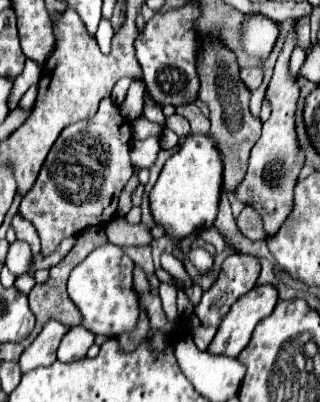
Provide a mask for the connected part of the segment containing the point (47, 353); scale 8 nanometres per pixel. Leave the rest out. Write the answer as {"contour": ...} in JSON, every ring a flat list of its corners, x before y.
{"contour":[[50,320,42,328,42,332,36,336,36,340,22,352,22,356,18,360,20,370,30,372,38,366,50,366,56,360,56,350,58,350,62,336,66,334,66,330,68,328,64,324]]}

